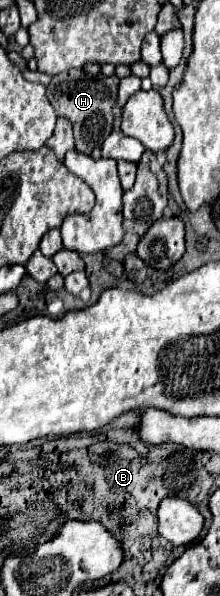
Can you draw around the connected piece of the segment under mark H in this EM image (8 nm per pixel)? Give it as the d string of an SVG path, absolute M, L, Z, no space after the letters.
M60 73L54 75L48 85L48 101L52 103L56 115L66 117L74 125L74 139L76 149L84 155L90 155L94 147L102 145L102 139L110 135L114 123L114 105L116 105L116 91L118 83L116 77L102 77L102 75L76 75L76 73Z

